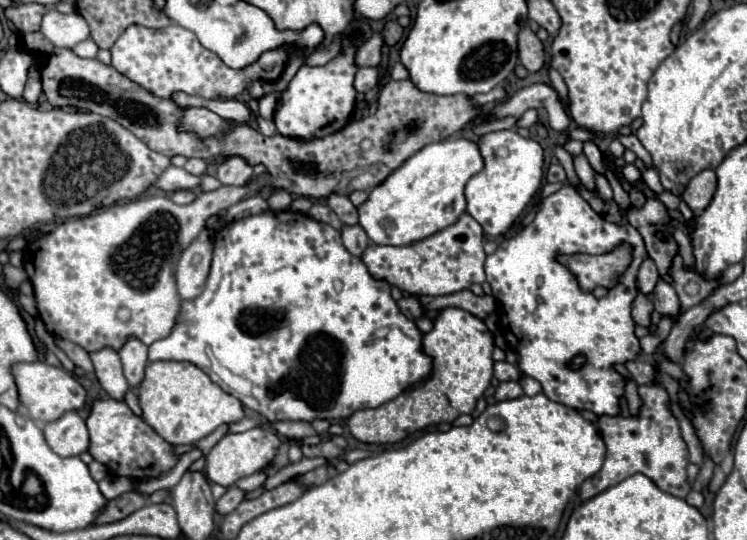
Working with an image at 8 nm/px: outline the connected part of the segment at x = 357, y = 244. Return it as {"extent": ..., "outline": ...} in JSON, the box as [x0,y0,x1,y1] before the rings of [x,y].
{"extent":[342,225,368,257],"outline":[[[352,225],[352,227],[342,229],[342,243],[352,255],[360,257],[364,253],[364,249],[368,247],[368,237],[366,237],[364,229],[360,229],[358,225]]]}

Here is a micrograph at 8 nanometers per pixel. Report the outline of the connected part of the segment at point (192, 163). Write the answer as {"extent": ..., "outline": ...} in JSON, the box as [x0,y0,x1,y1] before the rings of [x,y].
{"extent":[184,159,208,175],"outline":[[[188,159],[186,161],[186,165],[184,165],[184,169],[186,171],[190,171],[192,175],[204,175],[206,173],[206,167],[208,167],[208,163],[204,161],[204,159]]]}

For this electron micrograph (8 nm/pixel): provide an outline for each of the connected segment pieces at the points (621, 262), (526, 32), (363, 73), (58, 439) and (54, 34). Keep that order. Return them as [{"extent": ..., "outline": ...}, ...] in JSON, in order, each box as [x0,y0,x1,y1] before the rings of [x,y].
[{"extent":[556,247,630,293],"outline":[[[618,247],[608,255],[556,255],[556,261],[574,273],[582,291],[592,293],[598,285],[608,289],[614,285],[616,273],[622,273],[630,261],[630,249]]]},{"extent":[518,19,544,73],"outline":[[[520,19],[520,33],[518,33],[518,59],[526,67],[526,71],[534,73],[544,65],[544,49],[536,33],[528,27],[528,21]]]},{"extent":[354,69,378,93],"outline":[[[358,69],[356,77],[354,77],[354,89],[358,93],[366,93],[370,91],[372,87],[376,87],[378,83],[378,69]]]},{"extent":[44,411,88,457],"outline":[[[68,411],[60,419],[46,423],[44,437],[52,451],[62,457],[72,457],[88,451],[88,429],[76,411]]]},{"extent":[40,9,90,49],"outline":[[[56,9],[44,13],[40,31],[54,43],[54,47],[68,47],[68,49],[90,37],[90,29],[84,17],[76,13],[64,15]]]}]

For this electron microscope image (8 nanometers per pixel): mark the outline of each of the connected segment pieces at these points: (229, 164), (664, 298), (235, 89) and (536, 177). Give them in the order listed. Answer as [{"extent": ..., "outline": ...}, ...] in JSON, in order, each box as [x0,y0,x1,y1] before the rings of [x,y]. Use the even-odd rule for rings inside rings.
[{"extent":[216,155,252,185],"outline":[[[232,155],[232,157],[224,157],[220,163],[218,163],[218,173],[216,177],[224,183],[224,185],[244,185],[250,177],[252,177],[252,165],[238,157],[238,155]]]},{"extent":[654,279,680,317],"outline":[[[658,279],[656,287],[654,287],[654,309],[660,315],[670,315],[670,317],[678,317],[678,313],[680,313],[678,295],[676,295],[674,287],[664,279]]]},{"extent":[112,23,298,99],"outline":[[[176,23],[168,25],[166,29],[148,29],[142,25],[130,25],[112,45],[112,67],[128,77],[130,81],[138,83],[152,95],[160,99],[172,99],[172,93],[184,91],[188,95],[198,95],[204,99],[236,99],[242,91],[252,85],[254,81],[270,81],[274,83],[280,73],[284,71],[286,61],[298,53],[298,49],[290,45],[282,45],[270,51],[264,51],[252,65],[244,69],[232,69],[224,65],[224,61],[204,49],[196,35]]]},{"extent":[466,129,544,235],"outline":[[[504,129],[482,135],[478,139],[478,149],[484,159],[484,167],[466,183],[466,211],[482,225],[484,233],[502,235],[512,227],[540,189],[544,167],[542,147],[534,139],[520,137],[514,129]]]}]

